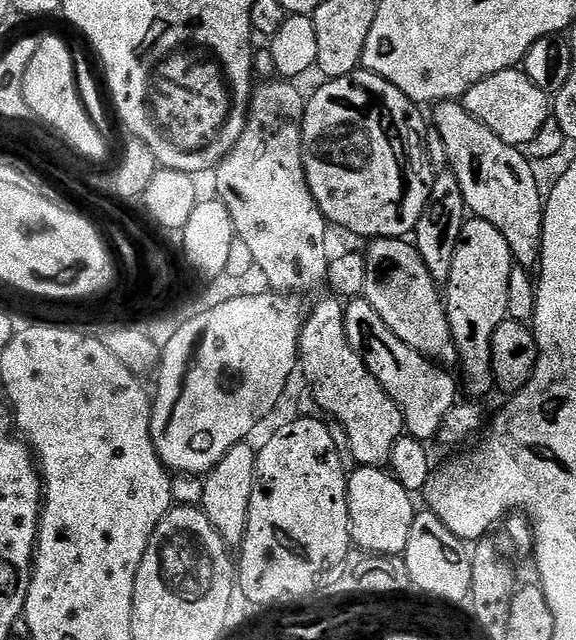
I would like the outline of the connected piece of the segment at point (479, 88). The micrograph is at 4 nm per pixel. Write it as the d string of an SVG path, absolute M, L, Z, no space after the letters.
M513 68L491 74L478 84L468 87L464 93L462 104L470 116L474 116L494 136L498 136L506 144L524 148L535 143L540 130L550 121L550 98L542 88L538 88L529 80L523 69Z

